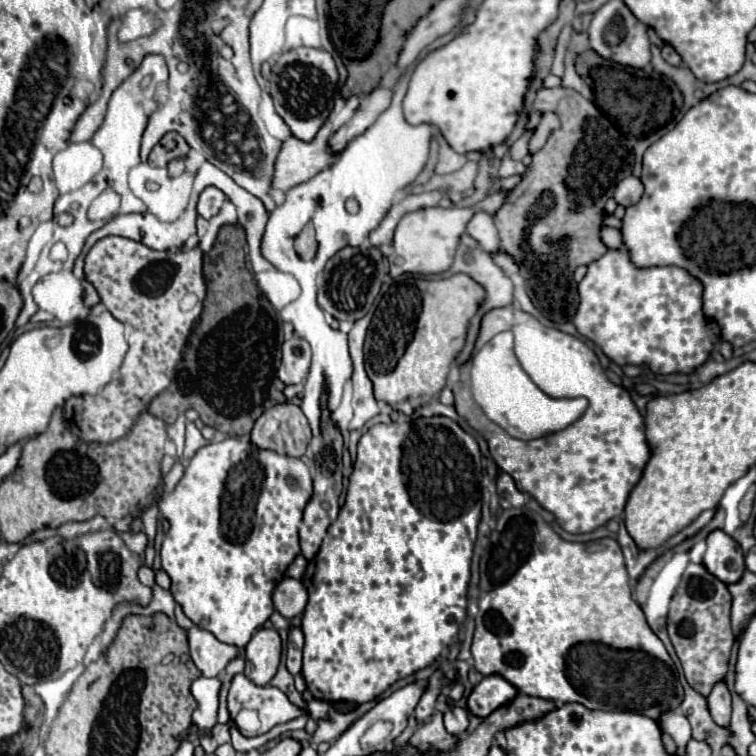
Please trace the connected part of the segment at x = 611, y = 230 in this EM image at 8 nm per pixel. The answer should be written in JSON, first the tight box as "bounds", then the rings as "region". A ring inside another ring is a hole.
{"bounds":[600,225,622,249],"region":[[[602,225],[600,237],[602,237],[602,243],[604,243],[608,249],[620,249],[620,247],[622,247],[622,233],[620,233],[620,229],[616,229],[616,227]]]}

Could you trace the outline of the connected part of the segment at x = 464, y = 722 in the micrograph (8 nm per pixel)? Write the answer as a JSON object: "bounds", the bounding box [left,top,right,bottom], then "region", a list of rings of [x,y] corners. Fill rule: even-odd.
{"bounds":[444,705,470,739],"region":[[[450,705],[448,711],[444,713],[444,725],[446,725],[446,731],[458,739],[460,735],[466,733],[468,725],[470,725],[470,717],[468,717],[468,711],[456,707],[456,705]]]}

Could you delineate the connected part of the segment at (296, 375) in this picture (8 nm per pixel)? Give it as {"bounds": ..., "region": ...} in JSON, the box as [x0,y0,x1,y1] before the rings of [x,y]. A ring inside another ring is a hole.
{"bounds":[278,337,310,385],"region":[[[300,337],[284,341],[278,379],[284,385],[298,385],[308,377],[308,367],[310,367],[310,345]]]}

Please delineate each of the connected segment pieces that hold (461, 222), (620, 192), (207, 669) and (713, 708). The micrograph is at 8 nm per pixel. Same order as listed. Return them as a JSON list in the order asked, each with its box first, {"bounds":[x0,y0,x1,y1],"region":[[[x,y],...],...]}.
[{"bounds":[388,191,504,277],"region":[[[496,191],[488,199],[484,199],[478,205],[472,207],[454,207],[454,209],[442,209],[442,207],[430,207],[420,209],[416,213],[408,213],[402,217],[402,221],[396,227],[394,235],[394,253],[388,257],[390,261],[390,275],[398,277],[402,273],[420,273],[420,275],[436,275],[448,271],[448,267],[454,261],[456,247],[460,245],[460,237],[466,229],[466,223],[472,219],[476,211],[488,211],[496,213],[502,205],[504,195]]]},{"bounds":[614,177,644,207],"region":[[[628,177],[628,179],[622,179],[618,185],[616,185],[616,191],[614,191],[614,199],[616,203],[628,207],[628,205],[634,205],[640,201],[644,193],[644,187],[642,187],[642,181],[638,177]]]},{"bounds":[188,627,240,677],"region":[[[192,627],[188,629],[188,643],[190,643],[190,655],[196,667],[202,671],[204,677],[218,677],[218,673],[240,655],[240,649],[236,645],[228,645],[218,641],[212,633]]]},{"bounds":[708,683,730,727],"region":[[[718,683],[712,689],[712,693],[708,695],[708,709],[710,709],[712,719],[720,727],[730,725],[730,693],[726,689],[726,683]]]}]

